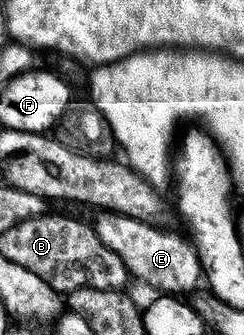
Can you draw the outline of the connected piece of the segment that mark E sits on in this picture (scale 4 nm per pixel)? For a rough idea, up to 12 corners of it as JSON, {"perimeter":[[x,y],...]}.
{"perimeter":[[102,212],[95,230],[130,278],[165,295],[203,281],[197,250],[161,227]]}

